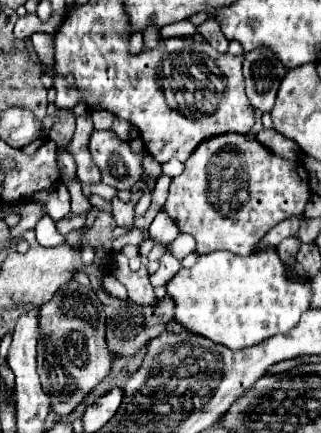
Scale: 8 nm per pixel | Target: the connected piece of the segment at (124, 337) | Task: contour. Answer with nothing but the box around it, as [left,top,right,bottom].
[98,289,174,357]

